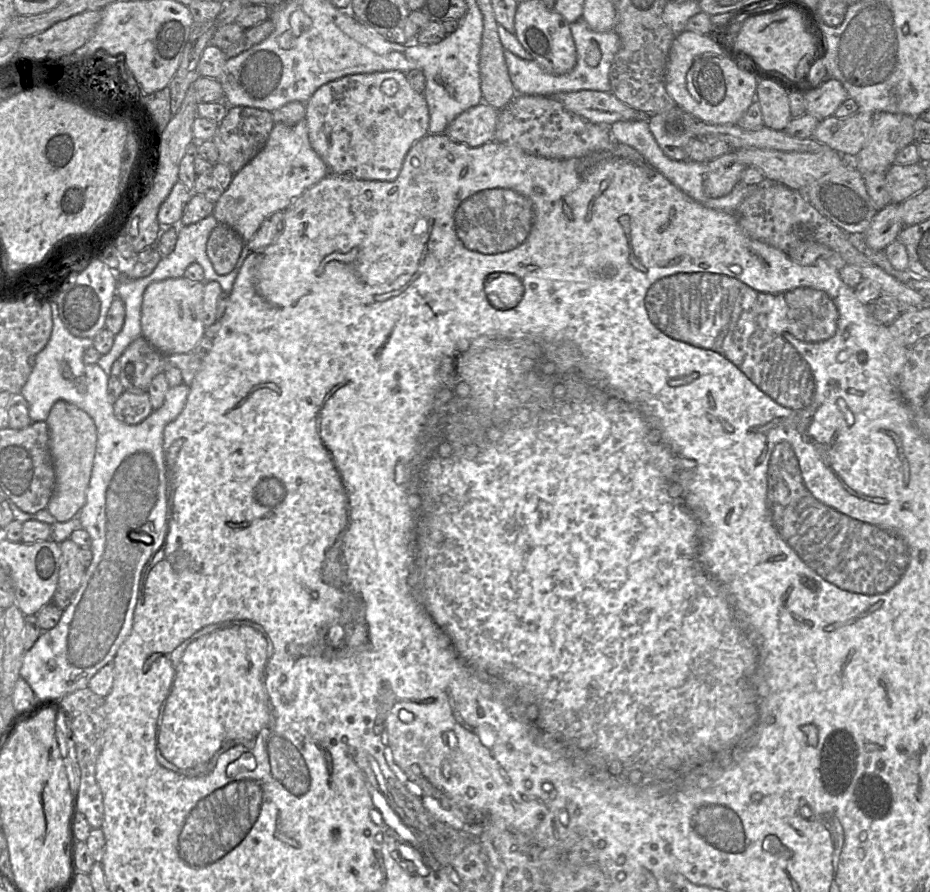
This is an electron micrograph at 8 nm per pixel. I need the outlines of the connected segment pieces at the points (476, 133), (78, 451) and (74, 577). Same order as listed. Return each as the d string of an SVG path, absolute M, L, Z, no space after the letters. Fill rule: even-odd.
M481 102L459 114L446 128L452 140L470 147L494 141L498 109Z
M64 400L55 402L45 422L55 472L54 491L46 509L57 522L63 523L77 517L86 503L96 452L97 429L85 411Z
M67 539L59 543L61 565L58 575L58 589L75 594L80 587L86 568L79 560L80 547Z

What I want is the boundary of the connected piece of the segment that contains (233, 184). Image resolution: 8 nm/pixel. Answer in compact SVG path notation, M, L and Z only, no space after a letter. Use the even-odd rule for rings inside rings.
M305 118L292 126L275 123L264 147L233 175L229 186L214 204L212 215L218 223L230 226L241 236L244 242L247 242L269 215L277 211L285 211L308 188L328 175L329 168L311 147Z

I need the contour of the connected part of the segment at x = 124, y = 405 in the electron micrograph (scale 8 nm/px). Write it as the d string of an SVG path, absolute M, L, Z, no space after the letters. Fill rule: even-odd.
M124 391L113 403L116 418L127 425L137 425L154 410L148 392L133 393Z

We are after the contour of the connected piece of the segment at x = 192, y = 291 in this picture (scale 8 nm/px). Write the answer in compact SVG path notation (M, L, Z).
M180 277L152 282L145 289L141 307L142 336L162 354L193 352L204 337L205 326L201 321L204 285L205 282Z

